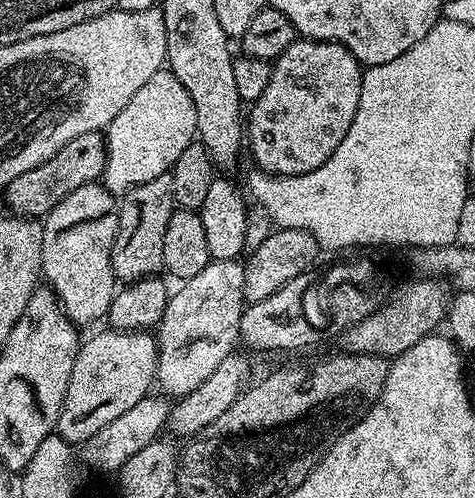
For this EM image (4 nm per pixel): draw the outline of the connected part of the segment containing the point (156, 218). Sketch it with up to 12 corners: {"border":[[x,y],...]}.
{"border":[[167,174],[119,202],[113,272],[124,283],[163,270],[177,208]]}

